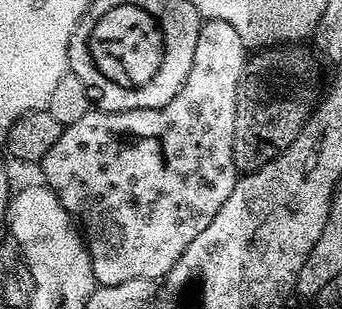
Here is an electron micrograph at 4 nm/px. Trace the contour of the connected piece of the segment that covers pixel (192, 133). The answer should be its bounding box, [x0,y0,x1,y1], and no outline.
[39,19,247,285]

